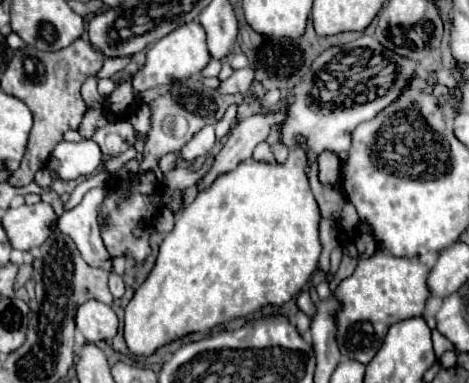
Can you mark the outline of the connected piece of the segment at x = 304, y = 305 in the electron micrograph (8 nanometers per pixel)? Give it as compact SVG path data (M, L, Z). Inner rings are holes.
M301 291L296 300L296 304L298 308L309 315L309 317L313 317L315 315L315 306L311 300L309 291Z

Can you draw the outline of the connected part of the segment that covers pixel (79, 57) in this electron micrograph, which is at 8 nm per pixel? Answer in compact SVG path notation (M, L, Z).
M77 39L69 47L51 51L51 53L39 51L37 47L25 47L25 49L15 51L9 67L5 69L5 73L1 77L1 89L5 93L25 101L33 113L35 123L29 133L23 161L19 165L19 169L15 171L15 175L11 175L11 179L7 179L7 183L11 183L13 187L23 187L23 185L31 183L33 175L39 169L43 169L45 163L49 161L53 147L59 141L63 141L63 133L79 127L79 123L87 111L87 107L81 99L81 93L79 93L81 83L89 75L95 75L101 67L103 67L103 55L99 55L99 51L95 51L95 47L91 47L91 43L85 39Z

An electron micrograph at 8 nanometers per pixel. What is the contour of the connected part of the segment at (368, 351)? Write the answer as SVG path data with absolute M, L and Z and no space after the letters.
M375 253L367 259L359 259L355 273L341 281L333 295L343 303L337 315L339 325L339 349L343 359L357 359L359 363L369 363L379 351L383 337L393 323L391 315L401 315L411 319L413 301L417 301L417 313L425 311L425 303L431 297L427 287L429 267L417 257L393 257L391 253Z

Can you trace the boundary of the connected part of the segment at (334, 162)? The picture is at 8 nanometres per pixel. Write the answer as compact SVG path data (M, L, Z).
M323 151L323 155L319 157L321 183L325 183L327 187L333 187L333 183L337 181L337 175L339 175L339 167L341 167L341 159L333 151Z

